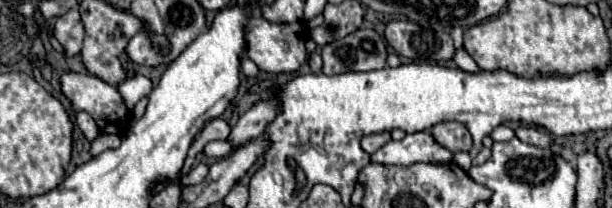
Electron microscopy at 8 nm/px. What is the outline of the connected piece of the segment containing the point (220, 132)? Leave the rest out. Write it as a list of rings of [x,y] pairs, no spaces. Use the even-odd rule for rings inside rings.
[[[213,119],[213,121],[205,123],[205,127],[203,127],[201,133],[197,135],[197,139],[195,139],[191,151],[193,151],[193,153],[199,153],[205,143],[209,143],[209,141],[213,141],[213,139],[227,139],[227,135],[229,135],[229,123],[223,121],[223,119]]]

